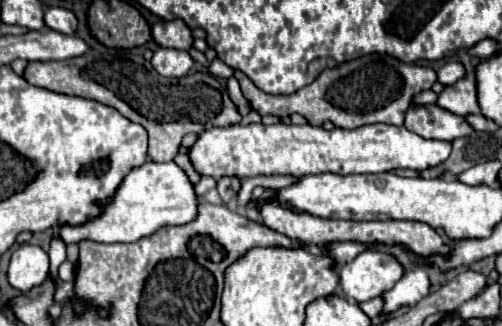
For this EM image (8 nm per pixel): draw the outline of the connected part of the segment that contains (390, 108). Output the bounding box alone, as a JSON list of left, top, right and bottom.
[235,53,437,129]

